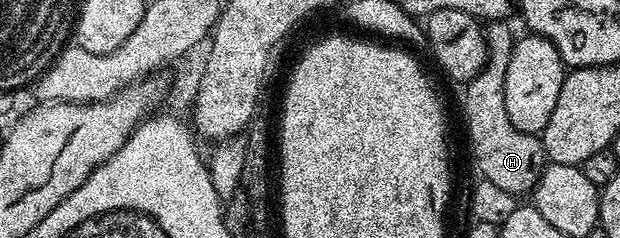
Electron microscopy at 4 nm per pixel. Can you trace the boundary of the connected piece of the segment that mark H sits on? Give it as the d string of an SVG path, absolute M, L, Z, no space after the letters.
M501 19L489 21L483 26L488 62L479 75L463 86L464 125L468 128L468 145L480 168L480 177L513 195L531 194L538 179L544 174L546 154L544 142L537 134L518 131L518 127L510 123L510 115L506 115L506 67L510 67L510 55L514 55L518 40L508 23Z

